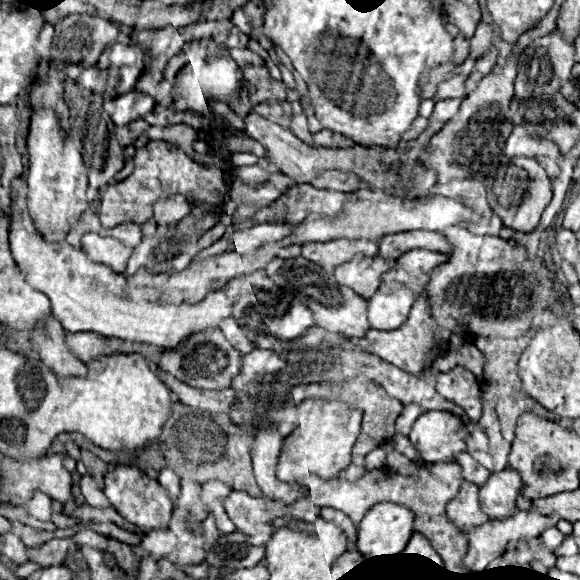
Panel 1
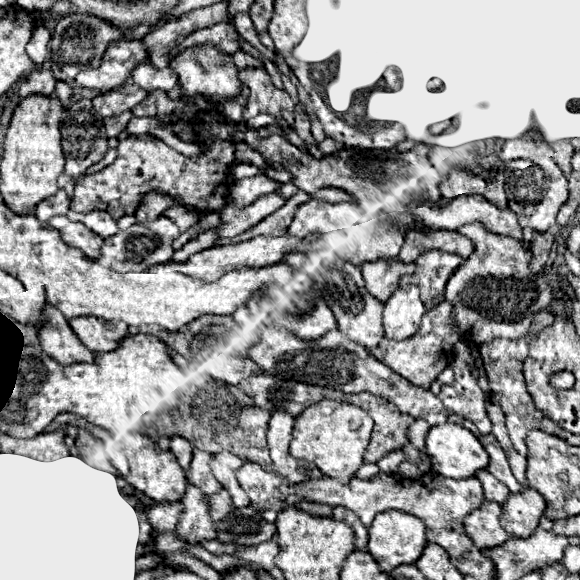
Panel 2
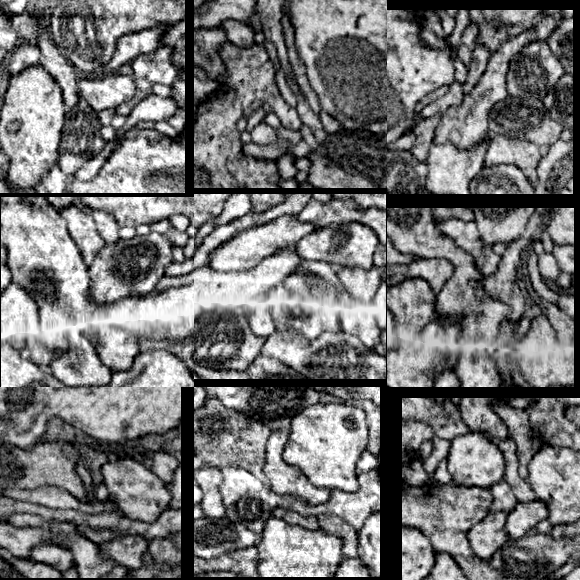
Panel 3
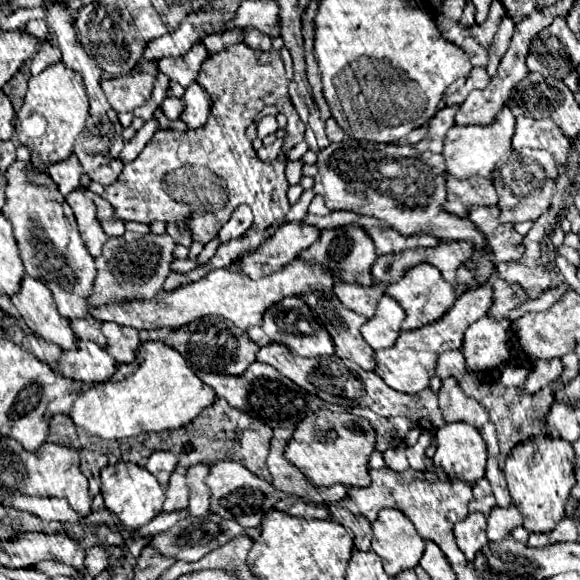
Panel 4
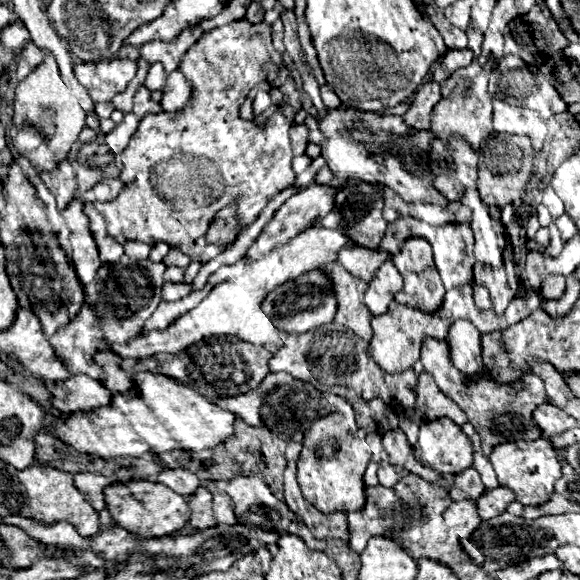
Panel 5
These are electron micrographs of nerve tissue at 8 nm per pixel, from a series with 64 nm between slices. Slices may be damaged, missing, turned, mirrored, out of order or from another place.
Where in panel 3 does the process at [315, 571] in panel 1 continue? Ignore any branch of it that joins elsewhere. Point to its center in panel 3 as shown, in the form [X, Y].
[298, 565]

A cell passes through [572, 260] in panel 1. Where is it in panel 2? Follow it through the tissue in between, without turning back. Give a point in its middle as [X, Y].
[578, 238]

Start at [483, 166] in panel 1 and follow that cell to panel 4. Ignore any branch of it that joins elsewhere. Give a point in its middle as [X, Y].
[479, 108]

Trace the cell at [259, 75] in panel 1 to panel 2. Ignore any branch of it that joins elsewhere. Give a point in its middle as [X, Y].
[266, 98]

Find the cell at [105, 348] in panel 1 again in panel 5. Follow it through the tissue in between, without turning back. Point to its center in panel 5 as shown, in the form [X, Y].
[120, 371]

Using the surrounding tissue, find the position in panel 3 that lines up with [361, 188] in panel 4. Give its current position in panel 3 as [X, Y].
[364, 182]

